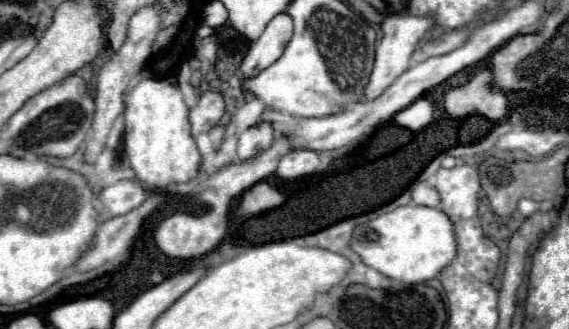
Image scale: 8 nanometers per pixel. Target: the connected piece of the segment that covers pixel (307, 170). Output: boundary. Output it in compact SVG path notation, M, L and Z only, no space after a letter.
M292 150L288 152L288 156L280 158L278 170L276 174L284 180L294 180L294 178L302 178L308 174L314 174L320 166L320 156L314 150Z

